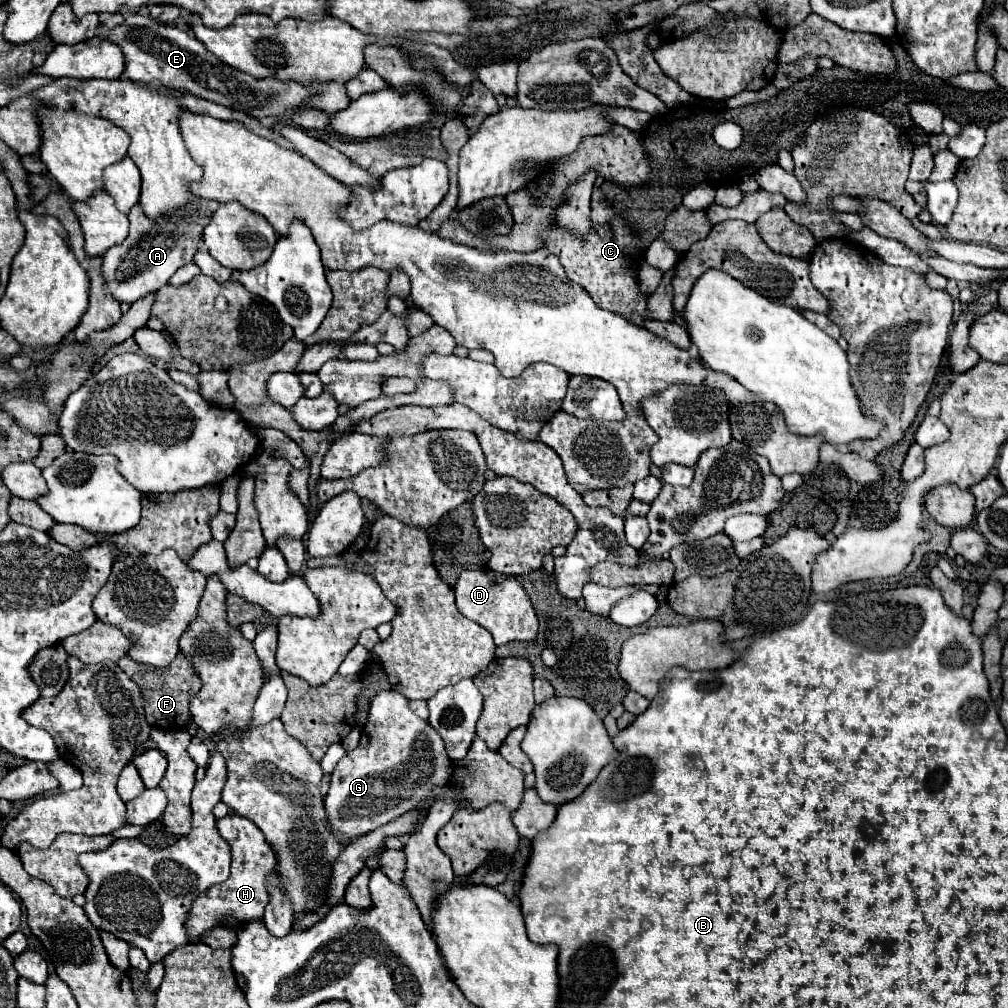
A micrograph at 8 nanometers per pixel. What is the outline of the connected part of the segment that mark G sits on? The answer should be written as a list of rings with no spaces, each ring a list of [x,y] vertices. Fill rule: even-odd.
[[[380,691],[370,703],[370,715],[366,727],[362,729],[360,745],[354,751],[348,751],[332,773],[330,791],[324,799],[330,829],[346,845],[356,837],[366,835],[388,821],[394,821],[398,815],[414,809],[428,791],[432,791],[434,787],[444,787],[448,783],[448,765],[450,759],[446,755],[442,737],[430,727],[428,721],[422,721],[410,711],[408,699],[398,691]]]

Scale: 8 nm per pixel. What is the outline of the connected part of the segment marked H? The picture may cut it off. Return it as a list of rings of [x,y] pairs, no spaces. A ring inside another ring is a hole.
[[[228,813],[226,817],[222,817],[218,821],[218,831],[232,847],[232,873],[230,873],[228,881],[210,887],[206,893],[202,893],[194,901],[188,923],[186,923],[190,941],[200,941],[204,931],[210,931],[216,925],[222,925],[222,919],[228,915],[234,915],[242,923],[252,921],[252,919],[262,919],[264,907],[268,903],[266,877],[276,865],[276,855],[274,855],[272,847],[266,843],[262,831],[250,819],[246,819],[238,813]]]

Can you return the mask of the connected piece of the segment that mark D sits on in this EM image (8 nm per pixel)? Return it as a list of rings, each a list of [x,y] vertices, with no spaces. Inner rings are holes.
[[[464,571],[454,585],[456,605],[464,617],[470,617],[474,623],[488,629],[494,637],[496,645],[504,645],[510,641],[532,641],[538,633],[538,617],[526,597],[524,587],[508,575],[500,575],[496,571]]]

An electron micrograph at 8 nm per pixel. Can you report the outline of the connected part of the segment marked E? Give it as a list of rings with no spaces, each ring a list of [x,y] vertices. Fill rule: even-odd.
[[[144,13],[126,17],[124,23],[114,31],[100,33],[102,39],[108,39],[122,47],[122,53],[126,57],[122,79],[180,89],[228,109],[242,111],[256,121],[280,119],[282,111],[298,107],[300,103],[310,99],[310,95],[316,95],[322,89],[322,83],[314,83],[314,87],[300,87],[300,83],[282,83],[280,79],[252,79],[252,75],[234,71],[230,65],[210,55],[210,51],[206,51],[206,47],[194,35],[180,31],[178,27],[162,25]]]

